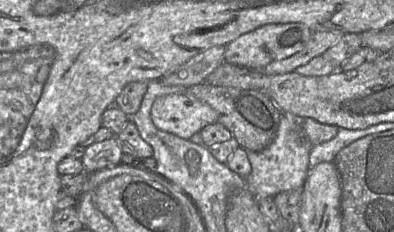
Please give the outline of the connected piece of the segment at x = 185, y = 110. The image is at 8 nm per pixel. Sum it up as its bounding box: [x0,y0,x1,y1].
[151,94,217,140]

